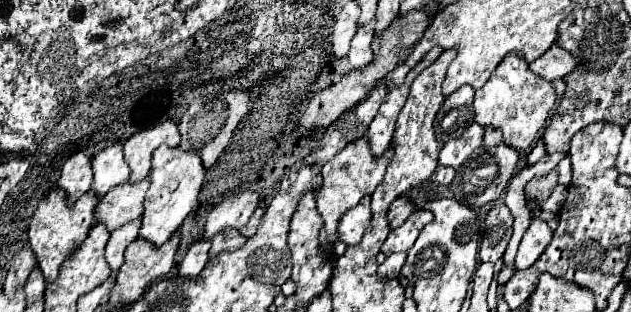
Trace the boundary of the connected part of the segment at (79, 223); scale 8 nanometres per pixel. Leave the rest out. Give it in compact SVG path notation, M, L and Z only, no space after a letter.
M53 190L49 196L45 196L39 202L35 214L31 216L27 234L29 234L29 246L37 258L37 266L41 268L45 282L53 282L57 278L61 262L83 242L89 228L95 224L93 210L95 210L97 202L99 202L99 198L95 198L95 194L91 194L91 192L87 192L77 200L77 204L67 208L63 190Z

